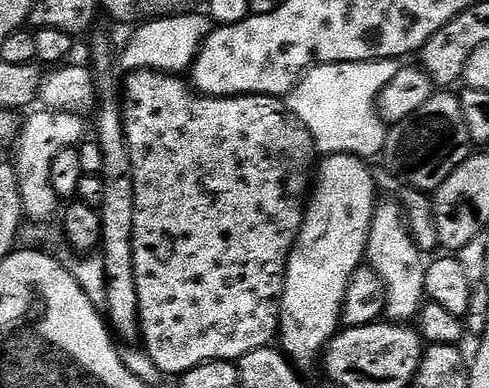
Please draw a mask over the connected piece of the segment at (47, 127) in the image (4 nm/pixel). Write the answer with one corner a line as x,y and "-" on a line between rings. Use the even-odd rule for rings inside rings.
40,111
34,117
29,117
19,129
19,136
16,138
17,161
17,182
19,183
19,195
21,196
21,212
26,218
33,221
49,221
59,209
59,198
55,195
55,187
51,187
51,163
59,151
72,149
80,146
86,140
84,116
76,113
59,113
56,111

